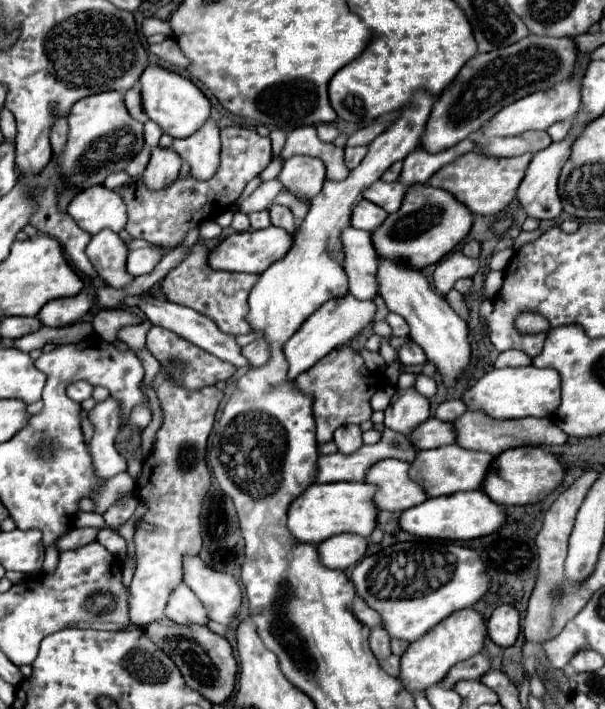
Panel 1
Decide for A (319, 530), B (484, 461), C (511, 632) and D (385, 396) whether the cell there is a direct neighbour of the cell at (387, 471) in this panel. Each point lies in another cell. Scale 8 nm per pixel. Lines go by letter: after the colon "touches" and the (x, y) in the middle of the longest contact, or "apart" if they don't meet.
A: touches (375, 492)
B: touches (417, 482)
C: apart
D: apart

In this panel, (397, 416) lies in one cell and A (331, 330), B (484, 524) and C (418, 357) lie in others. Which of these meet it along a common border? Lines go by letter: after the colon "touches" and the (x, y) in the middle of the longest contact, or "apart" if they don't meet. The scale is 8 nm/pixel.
A: apart
B: apart
C: apart

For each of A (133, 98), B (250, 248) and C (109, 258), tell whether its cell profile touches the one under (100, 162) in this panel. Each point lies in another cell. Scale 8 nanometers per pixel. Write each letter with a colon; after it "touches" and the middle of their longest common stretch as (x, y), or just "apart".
A: touches (129, 112)
B: apart
C: touches (89, 258)

